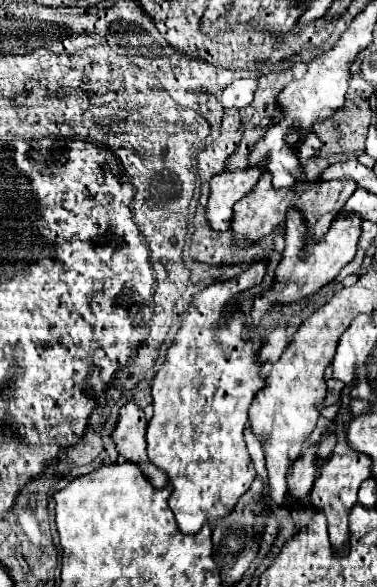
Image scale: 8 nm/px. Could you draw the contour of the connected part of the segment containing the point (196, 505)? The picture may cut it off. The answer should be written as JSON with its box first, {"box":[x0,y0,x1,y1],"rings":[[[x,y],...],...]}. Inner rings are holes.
{"box":[147,263,265,534],"rings":[[[253,263],[241,275],[219,281],[203,289],[193,297],[191,307],[183,315],[183,325],[169,347],[167,359],[163,367],[157,371],[151,387],[153,397],[153,419],[147,427],[147,455],[149,461],[163,469],[169,477],[169,485],[173,487],[169,497],[169,507],[175,513],[177,527],[183,534],[195,534],[207,521],[215,521],[227,517],[239,497],[251,487],[255,479],[255,467],[247,453],[243,441],[243,429],[247,425],[247,409],[253,403],[255,393],[263,387],[263,379],[259,375],[257,351],[261,337],[243,335],[245,315],[235,311],[229,319],[223,309],[227,303],[235,303],[235,297],[261,283],[265,275],[265,263]]]}

